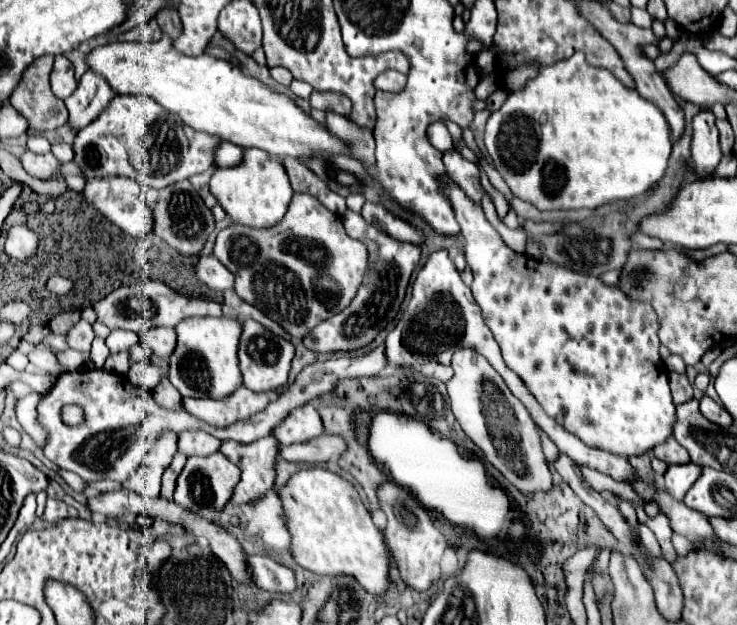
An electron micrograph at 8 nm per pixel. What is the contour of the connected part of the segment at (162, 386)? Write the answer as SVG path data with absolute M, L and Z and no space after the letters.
M165 377L153 389L153 399L155 399L155 403L159 407L165 407L165 409L183 409L183 397L177 393L177 389Z

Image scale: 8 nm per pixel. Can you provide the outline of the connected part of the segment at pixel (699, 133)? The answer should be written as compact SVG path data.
M701 109L693 121L693 135L691 135L691 157L701 177L709 175L717 163L721 161L721 147L719 147L719 129L715 125L715 115L709 109Z

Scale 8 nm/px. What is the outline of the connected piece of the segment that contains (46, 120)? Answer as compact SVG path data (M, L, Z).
M43 55L33 61L25 71L9 97L9 103L27 117L31 131L57 129L67 121L67 107L49 89L49 73L53 67L53 57Z

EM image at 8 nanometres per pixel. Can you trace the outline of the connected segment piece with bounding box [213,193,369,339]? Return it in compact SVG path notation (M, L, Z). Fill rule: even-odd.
M295 193L285 217L269 229L253 229L243 225L229 225L227 229L223 229L217 235L213 255L235 275L237 295L243 301L261 309L267 317L271 317L279 325L283 325L293 339L303 339L321 321L341 313L353 301L369 267L367 247L361 241L347 237L341 217L337 213L331 213L327 207L315 201L315 197L309 197L305 193ZM317 277L333 279L339 285L339 293L331 293L331 291L319 293L313 285Z

